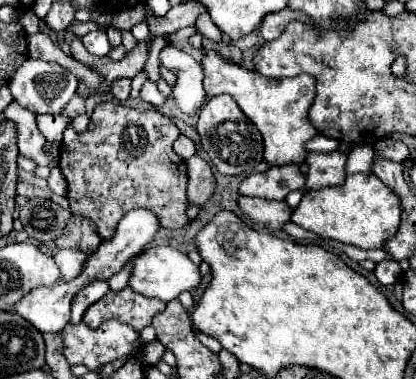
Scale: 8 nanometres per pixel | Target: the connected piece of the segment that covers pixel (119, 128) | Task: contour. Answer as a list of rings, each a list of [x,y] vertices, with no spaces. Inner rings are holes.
[[[115,101],[99,103],[91,115],[91,123],[85,133],[77,133],[71,125],[65,129],[63,143],[61,143],[61,159],[59,167],[69,183],[69,207],[73,215],[81,215],[91,219],[99,235],[103,239],[111,239],[115,235],[117,223],[125,215],[125,211],[147,207],[149,211],[155,211],[161,219],[161,227],[169,229],[181,229],[189,223],[185,209],[187,209],[187,169],[185,161],[179,159],[173,151],[173,141],[179,137],[179,127],[159,111],[137,111],[131,107],[125,107]]]

